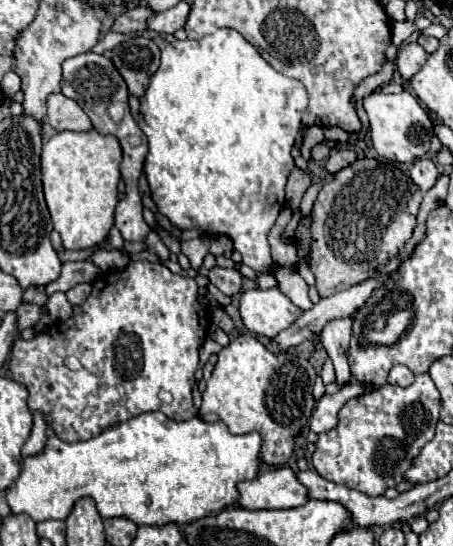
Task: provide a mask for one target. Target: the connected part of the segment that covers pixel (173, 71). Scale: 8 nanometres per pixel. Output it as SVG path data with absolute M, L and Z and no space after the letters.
M219 28L219 30L215 30L215 34L209 34L209 36L203 36L197 40L173 40L173 42L169 42L161 52L161 66L153 74L149 88L147 88L145 96L141 98L141 108L139 108L139 118L137 118L139 128L143 130L143 134L149 140L149 154L145 160L145 176L147 176L147 182L151 186L151 198L157 204L159 212L165 214L171 220L171 224L181 228L181 230L199 226L209 236L217 236L217 234L229 236L235 244L235 250L241 252L243 264L253 268L257 272L257 276L271 272L273 258L271 258L267 234L269 234L271 226L275 224L277 214L285 206L285 182L287 182L287 176L291 174L291 170L295 168L291 148L295 146L295 138L301 132L301 126L303 126L301 116L305 110L307 110L307 92L305 92L303 84L295 78L287 78L287 76L275 72L267 64L267 60L257 52L257 48L251 42L247 42L237 30Z

